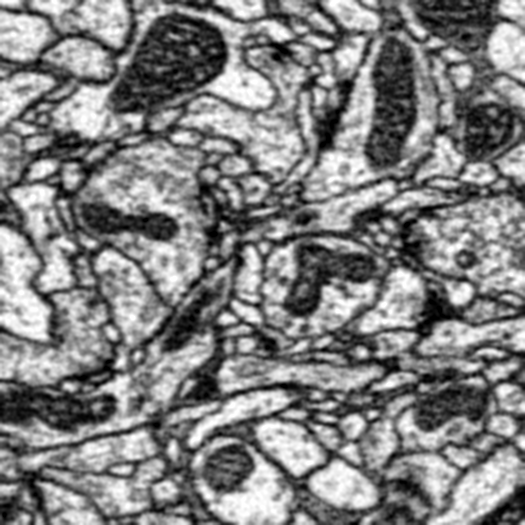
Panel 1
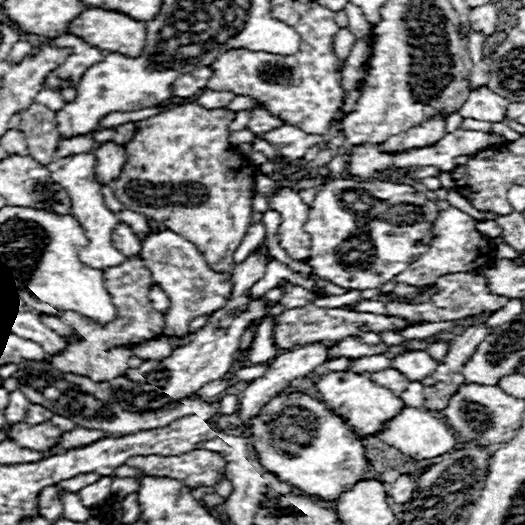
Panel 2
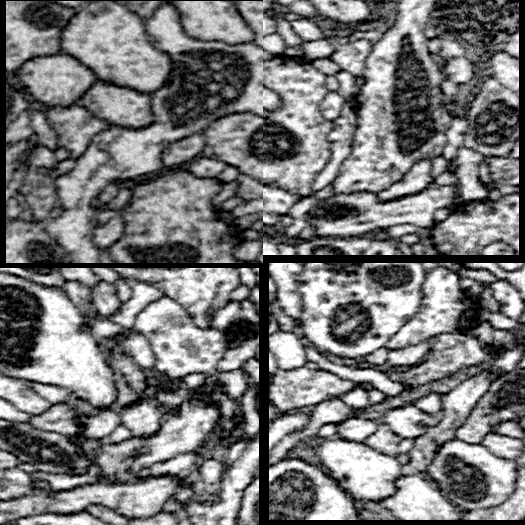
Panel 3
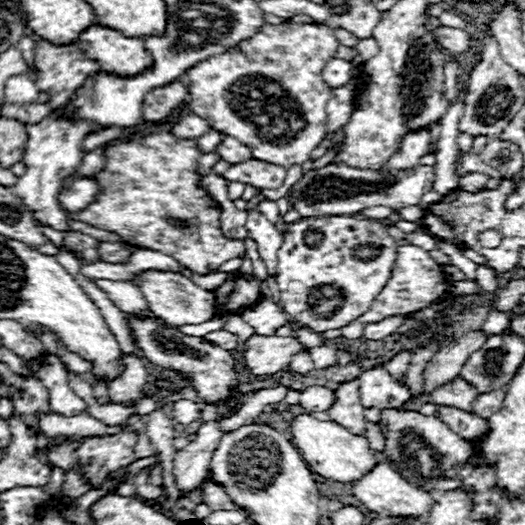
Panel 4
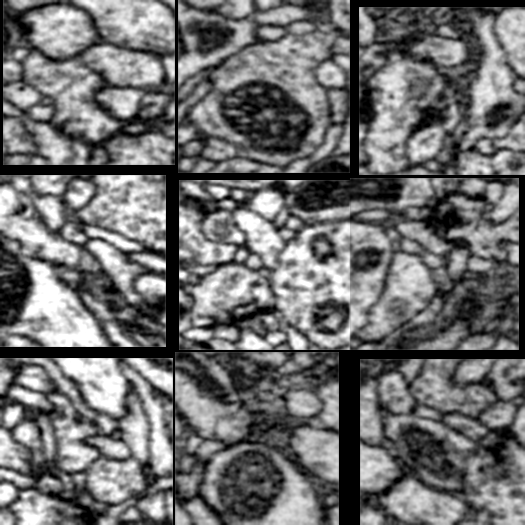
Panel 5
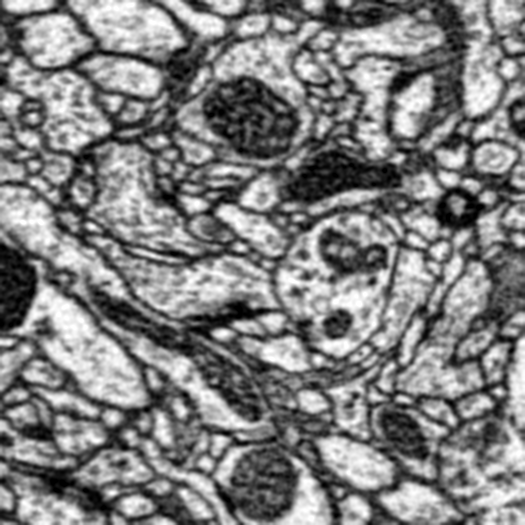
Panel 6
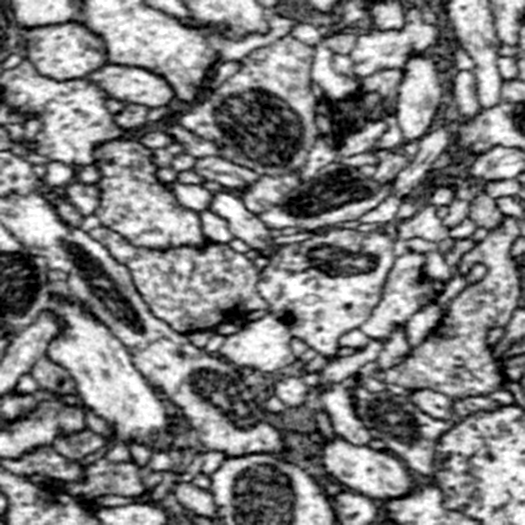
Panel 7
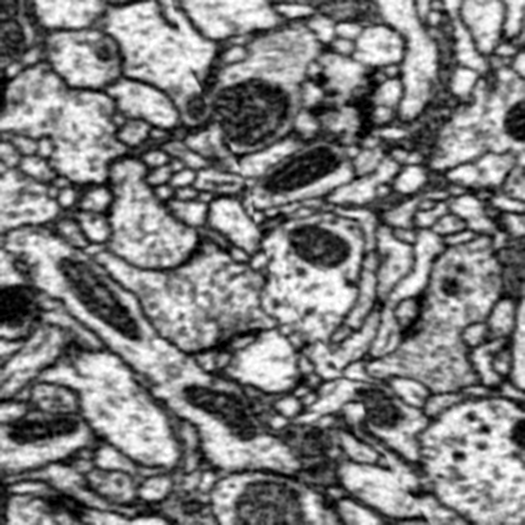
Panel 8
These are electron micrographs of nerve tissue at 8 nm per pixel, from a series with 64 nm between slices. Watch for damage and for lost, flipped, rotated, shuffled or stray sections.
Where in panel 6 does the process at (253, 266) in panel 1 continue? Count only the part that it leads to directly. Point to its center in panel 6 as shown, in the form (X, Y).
(255, 227)

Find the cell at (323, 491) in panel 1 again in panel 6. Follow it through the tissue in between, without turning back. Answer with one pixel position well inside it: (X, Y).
(420, 505)

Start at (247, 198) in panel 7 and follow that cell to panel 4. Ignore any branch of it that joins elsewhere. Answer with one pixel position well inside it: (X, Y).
(270, 209)

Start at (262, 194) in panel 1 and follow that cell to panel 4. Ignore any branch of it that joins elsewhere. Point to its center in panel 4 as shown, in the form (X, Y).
(258, 174)

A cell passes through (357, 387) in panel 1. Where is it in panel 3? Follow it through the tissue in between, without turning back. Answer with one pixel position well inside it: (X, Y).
(289, 389)

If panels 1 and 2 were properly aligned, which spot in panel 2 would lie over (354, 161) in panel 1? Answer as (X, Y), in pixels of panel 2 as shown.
(393, 107)

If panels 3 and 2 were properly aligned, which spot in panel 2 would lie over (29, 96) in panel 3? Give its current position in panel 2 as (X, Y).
(21, 27)

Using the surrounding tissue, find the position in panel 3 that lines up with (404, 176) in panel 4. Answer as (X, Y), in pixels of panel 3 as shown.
(414, 195)

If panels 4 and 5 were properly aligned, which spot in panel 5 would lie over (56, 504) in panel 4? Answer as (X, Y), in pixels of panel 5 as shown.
(70, 513)

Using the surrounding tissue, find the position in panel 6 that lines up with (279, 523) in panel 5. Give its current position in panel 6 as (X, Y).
(292, 517)

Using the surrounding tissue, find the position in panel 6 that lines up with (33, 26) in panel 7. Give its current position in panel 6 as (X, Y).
(26, 15)

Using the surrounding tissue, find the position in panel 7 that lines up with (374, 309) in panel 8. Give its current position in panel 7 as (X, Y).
(391, 314)

